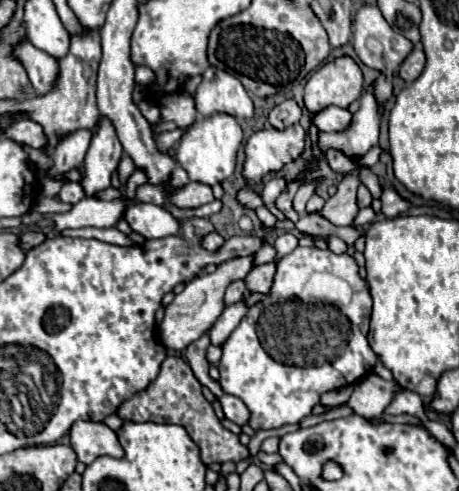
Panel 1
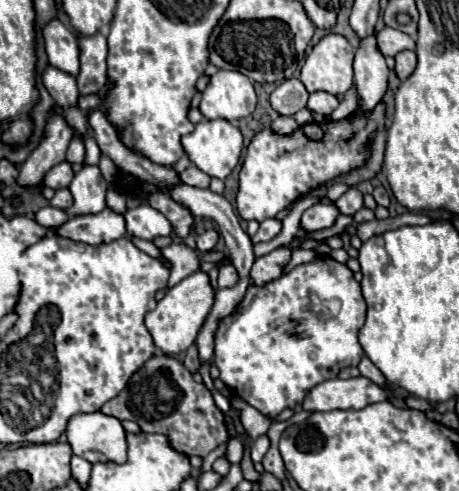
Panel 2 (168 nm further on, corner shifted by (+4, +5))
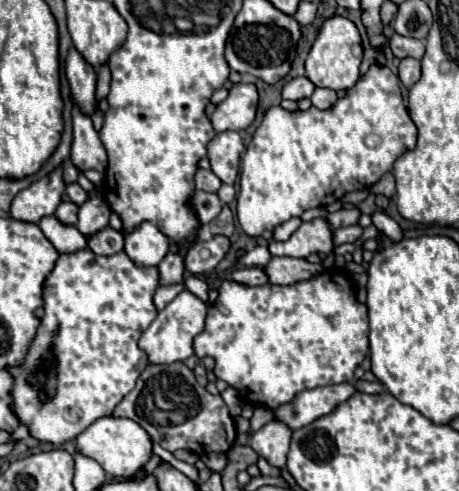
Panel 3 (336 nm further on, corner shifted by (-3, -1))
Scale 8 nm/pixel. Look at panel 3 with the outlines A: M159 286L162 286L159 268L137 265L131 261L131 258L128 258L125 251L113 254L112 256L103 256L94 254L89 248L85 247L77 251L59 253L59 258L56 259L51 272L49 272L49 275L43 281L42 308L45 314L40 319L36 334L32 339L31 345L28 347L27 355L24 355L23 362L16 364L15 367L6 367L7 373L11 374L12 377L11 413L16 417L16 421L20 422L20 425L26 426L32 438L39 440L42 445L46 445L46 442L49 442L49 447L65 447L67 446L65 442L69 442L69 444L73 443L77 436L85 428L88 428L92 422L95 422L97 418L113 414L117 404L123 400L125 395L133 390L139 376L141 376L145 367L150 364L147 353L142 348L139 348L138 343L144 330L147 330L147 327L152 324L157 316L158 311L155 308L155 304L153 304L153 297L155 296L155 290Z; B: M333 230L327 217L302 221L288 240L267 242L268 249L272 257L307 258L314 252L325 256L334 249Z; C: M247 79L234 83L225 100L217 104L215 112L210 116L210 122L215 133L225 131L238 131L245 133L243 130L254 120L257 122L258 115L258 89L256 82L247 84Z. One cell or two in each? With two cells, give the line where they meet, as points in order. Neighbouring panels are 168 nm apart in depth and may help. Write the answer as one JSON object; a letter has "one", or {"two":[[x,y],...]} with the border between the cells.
{"A":"one","B":"one","C":"one"}

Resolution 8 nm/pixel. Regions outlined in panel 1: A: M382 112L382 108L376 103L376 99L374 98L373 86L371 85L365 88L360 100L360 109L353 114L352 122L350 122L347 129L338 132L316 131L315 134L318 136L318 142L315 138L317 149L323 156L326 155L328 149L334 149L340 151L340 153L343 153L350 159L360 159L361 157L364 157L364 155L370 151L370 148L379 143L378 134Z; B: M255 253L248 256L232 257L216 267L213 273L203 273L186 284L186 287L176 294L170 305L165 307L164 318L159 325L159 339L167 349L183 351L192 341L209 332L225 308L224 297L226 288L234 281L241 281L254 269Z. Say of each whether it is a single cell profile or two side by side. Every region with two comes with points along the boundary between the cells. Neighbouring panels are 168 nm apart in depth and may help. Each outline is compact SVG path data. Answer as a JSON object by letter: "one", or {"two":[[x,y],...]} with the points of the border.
{"A":"one","B":"one"}

